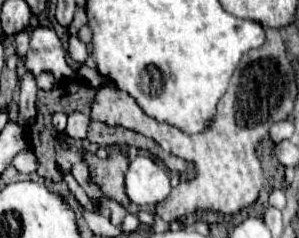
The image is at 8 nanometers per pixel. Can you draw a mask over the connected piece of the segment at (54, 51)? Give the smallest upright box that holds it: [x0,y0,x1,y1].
[25,27,75,81]

